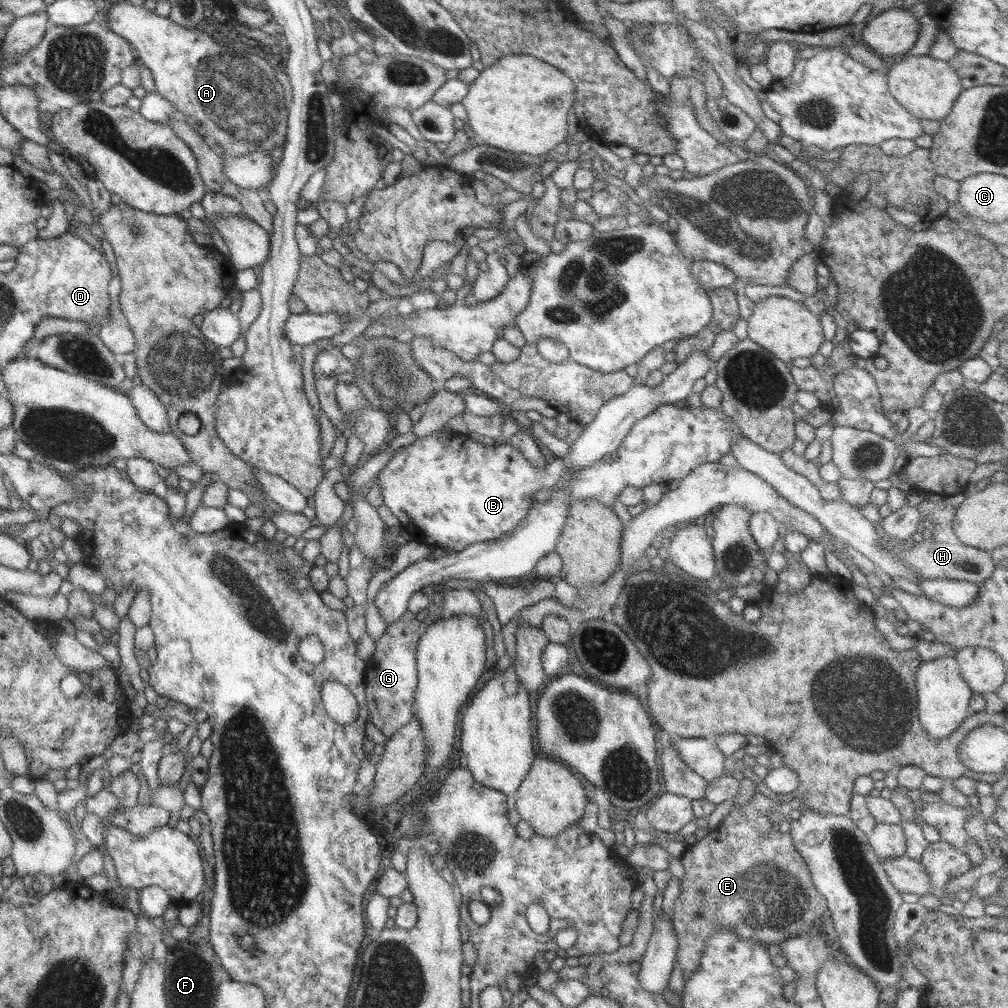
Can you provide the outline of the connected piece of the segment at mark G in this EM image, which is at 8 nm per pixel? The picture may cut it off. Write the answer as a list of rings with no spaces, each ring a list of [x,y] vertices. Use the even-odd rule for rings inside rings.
[[[407,610],[397,621],[387,623],[381,637],[374,642],[375,651],[371,659],[365,661],[363,684],[368,714],[371,718],[369,723],[378,728],[387,739],[412,718],[411,701],[417,683],[414,657],[416,645],[423,634],[419,623],[415,615]]]

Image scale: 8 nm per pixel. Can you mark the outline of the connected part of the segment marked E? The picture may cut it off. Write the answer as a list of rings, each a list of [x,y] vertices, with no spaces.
[[[753,790],[749,797],[750,799],[748,802],[745,802],[741,807],[731,809],[727,816],[719,822],[715,828],[711,828],[703,838],[696,838],[696,841],[692,845],[683,846],[677,850],[685,875],[681,878],[681,892],[673,903],[670,920],[671,924],[673,924],[675,940],[677,940],[677,949],[675,949],[675,966],[679,966],[682,972],[689,972],[695,969],[697,963],[699,963],[699,955],[701,955],[703,949],[705,949],[705,939],[707,939],[707,937],[709,937],[719,925],[729,927],[729,929],[731,929],[731,931],[743,941],[753,939],[767,948],[769,945],[781,943],[784,940],[787,940],[787,938],[793,938],[799,936],[799,934],[805,934],[805,932],[810,930],[812,926],[819,924],[821,914],[826,910],[826,900],[817,892],[817,890],[815,890],[805,861],[795,850],[791,836],[789,836],[788,833],[781,833],[776,830],[771,821],[772,815],[778,815],[779,810],[781,810],[781,804],[776,803]]]

